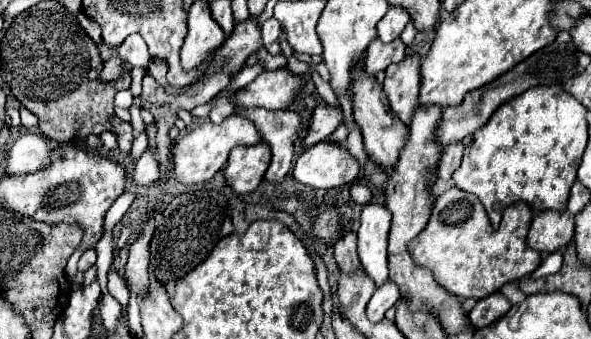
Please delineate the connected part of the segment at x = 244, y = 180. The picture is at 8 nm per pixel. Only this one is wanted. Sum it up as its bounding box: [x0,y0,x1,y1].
[225,141,271,193]

